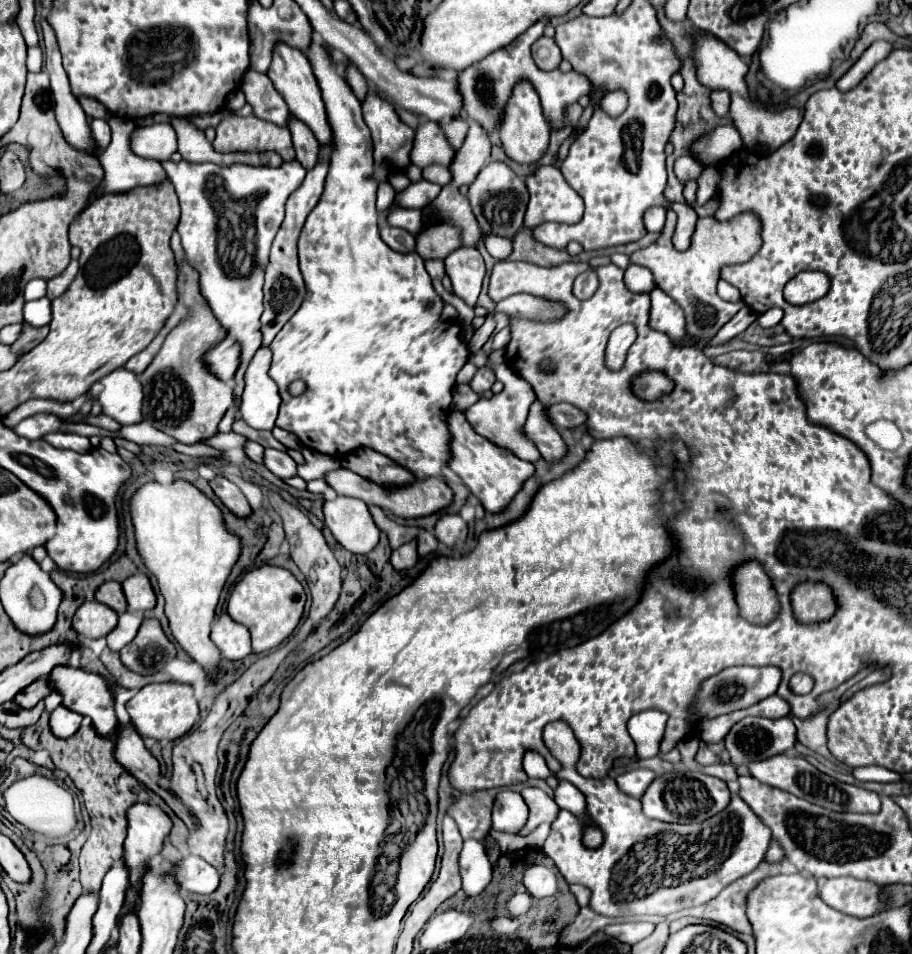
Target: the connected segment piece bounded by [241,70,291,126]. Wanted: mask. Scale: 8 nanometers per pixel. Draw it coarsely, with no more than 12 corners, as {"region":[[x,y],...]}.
{"region":[[247,70],[241,88],[253,114],[289,124],[289,108],[267,74]]}

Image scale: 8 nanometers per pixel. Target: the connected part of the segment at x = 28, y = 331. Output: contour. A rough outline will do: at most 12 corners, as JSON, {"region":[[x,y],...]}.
{"region":[[25,326],[11,346],[17,356],[27,354],[49,334],[43,328]]}

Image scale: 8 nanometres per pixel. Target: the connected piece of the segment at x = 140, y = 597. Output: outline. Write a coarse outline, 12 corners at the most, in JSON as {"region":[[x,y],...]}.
{"region":[[147,574],[123,582],[129,610],[151,610],[157,604]]}

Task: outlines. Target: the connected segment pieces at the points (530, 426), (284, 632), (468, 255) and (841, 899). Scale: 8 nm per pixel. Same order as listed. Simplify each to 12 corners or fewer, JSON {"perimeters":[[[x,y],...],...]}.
{"perimeters":[[[536,399],[525,432],[535,440],[545,462],[567,454],[559,430]],[[261,564],[233,588],[229,616],[251,632],[253,654],[285,642],[305,590]],[[459,248],[445,258],[453,294],[475,306],[483,256]],[[829,878],[827,906],[867,918],[877,914],[877,884]]]}

